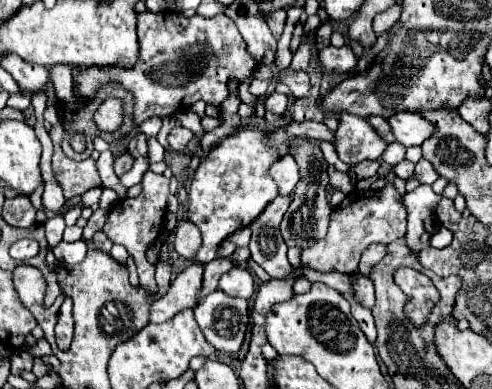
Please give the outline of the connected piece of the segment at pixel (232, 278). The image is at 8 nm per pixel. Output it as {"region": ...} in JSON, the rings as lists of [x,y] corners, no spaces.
{"region":[[[234,267],[220,277],[220,291],[224,291],[230,297],[250,299],[254,293],[252,275],[244,267]]]}

